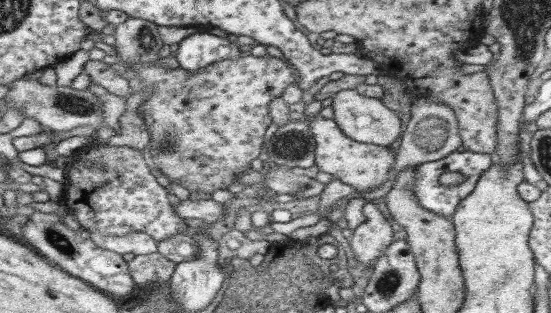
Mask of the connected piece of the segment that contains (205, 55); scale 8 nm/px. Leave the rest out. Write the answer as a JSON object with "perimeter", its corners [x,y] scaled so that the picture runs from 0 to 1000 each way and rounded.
{"perimeter":[[[356,105],[339,115],[325,137],[321,198],[328,217],[350,227],[372,217],[379,204],[412,188],[430,188],[441,173],[441,150],[377,105]]]}

